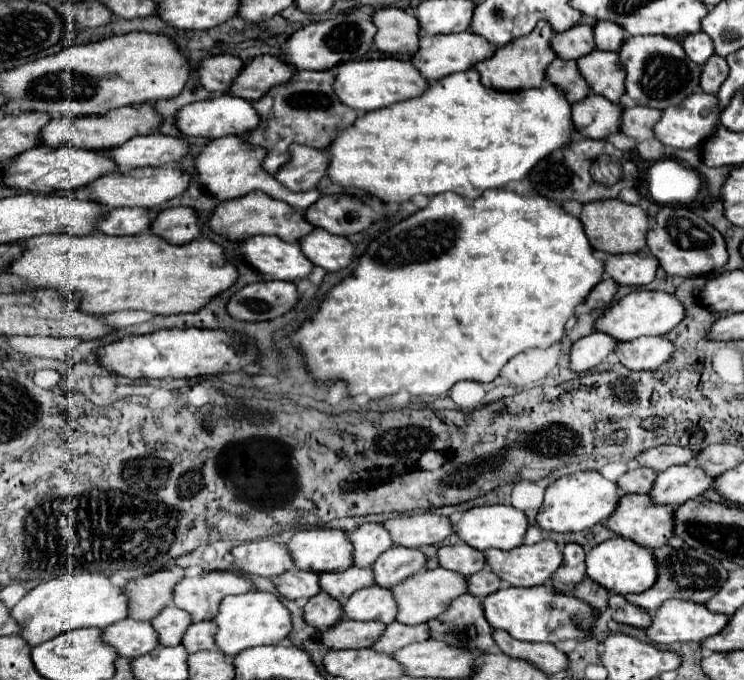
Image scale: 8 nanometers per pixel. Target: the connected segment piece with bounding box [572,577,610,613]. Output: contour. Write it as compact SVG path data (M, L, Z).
M586 577L584 581L580 581L572 593L576 597L588 601L590 605L594 605L600 613L608 607L608 595L610 595L608 589L604 589L602 585L598 585L596 581L592 581L590 577Z

